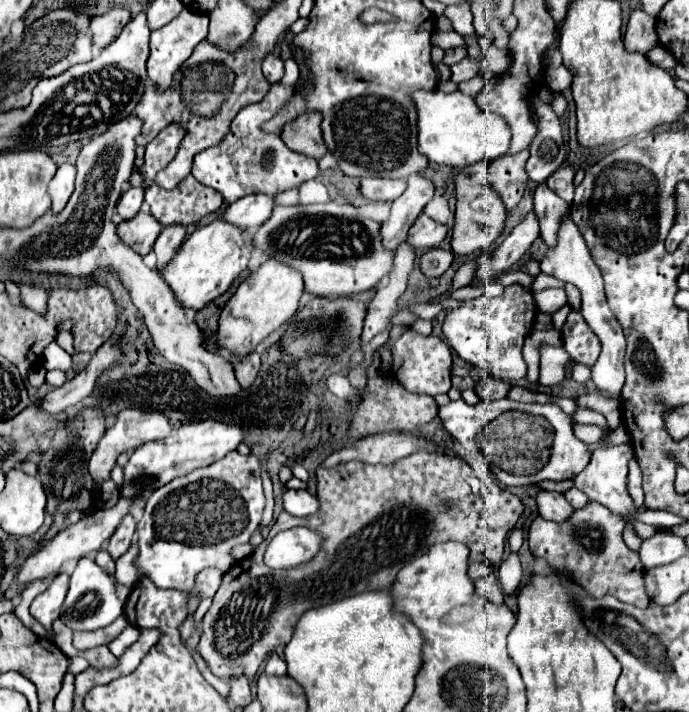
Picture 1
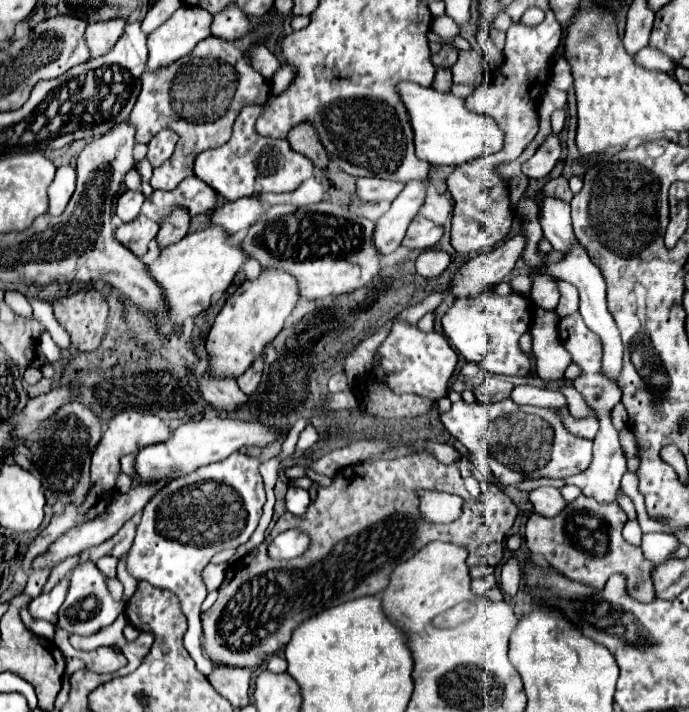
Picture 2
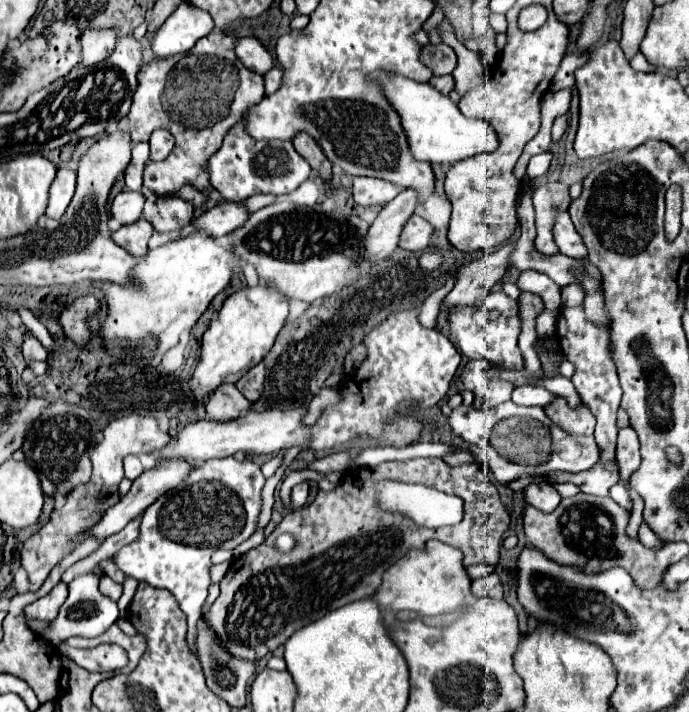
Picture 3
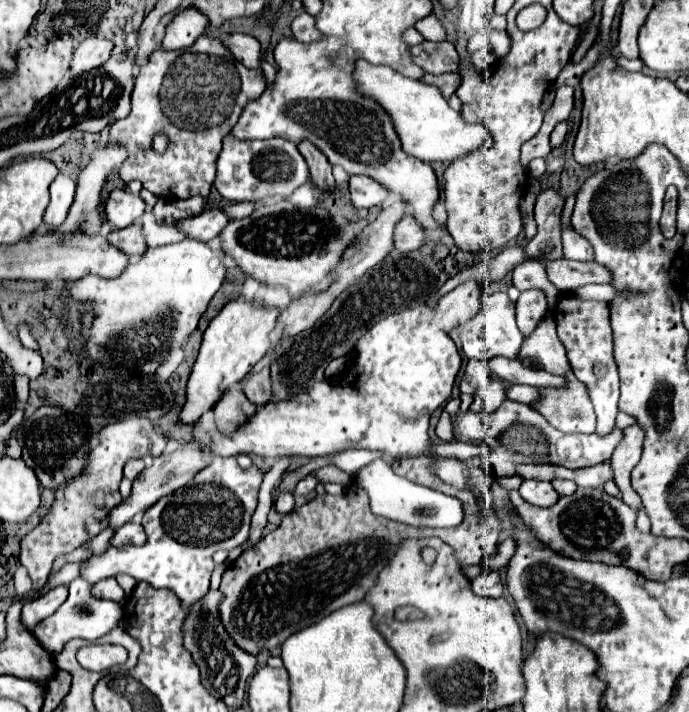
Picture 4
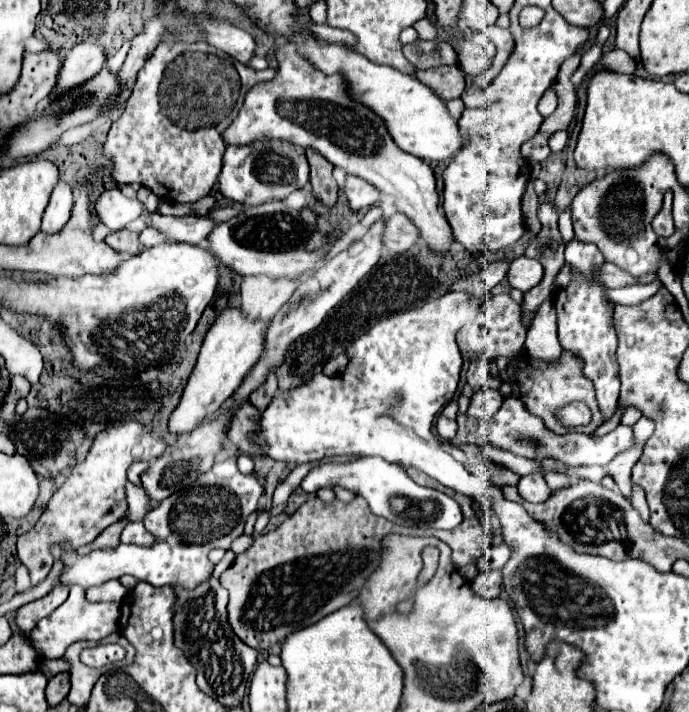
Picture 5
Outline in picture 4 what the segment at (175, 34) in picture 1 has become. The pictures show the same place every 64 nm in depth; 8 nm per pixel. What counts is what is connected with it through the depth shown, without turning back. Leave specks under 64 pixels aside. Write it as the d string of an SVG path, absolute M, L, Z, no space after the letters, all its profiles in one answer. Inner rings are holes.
M188 8L180 12L166 28L166 36L162 40L164 50L182 50L188 48L208 26L208 18L196 8Z

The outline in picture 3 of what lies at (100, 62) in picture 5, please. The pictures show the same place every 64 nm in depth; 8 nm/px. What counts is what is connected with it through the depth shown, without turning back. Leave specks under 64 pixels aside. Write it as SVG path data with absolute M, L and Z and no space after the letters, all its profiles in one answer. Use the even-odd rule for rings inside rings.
M88 30L80 38L82 60L78 66L92 66L106 60L116 46L116 30Z

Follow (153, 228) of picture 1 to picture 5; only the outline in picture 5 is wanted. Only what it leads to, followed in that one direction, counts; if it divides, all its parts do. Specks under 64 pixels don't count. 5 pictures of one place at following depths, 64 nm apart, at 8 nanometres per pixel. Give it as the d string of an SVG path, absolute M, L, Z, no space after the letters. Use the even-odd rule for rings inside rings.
M118 230L106 236L104 240L110 248L114 248L120 254L138 254L140 252L140 242L138 242L138 234L130 232L130 230Z

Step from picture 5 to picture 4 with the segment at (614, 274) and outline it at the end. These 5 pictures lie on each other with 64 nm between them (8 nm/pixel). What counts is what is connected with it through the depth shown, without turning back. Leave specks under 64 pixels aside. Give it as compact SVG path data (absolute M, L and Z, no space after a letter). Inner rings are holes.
M562 258L560 262L556 260L550 264L548 278L560 292L568 292L586 284L610 284L612 272L596 262L574 262Z

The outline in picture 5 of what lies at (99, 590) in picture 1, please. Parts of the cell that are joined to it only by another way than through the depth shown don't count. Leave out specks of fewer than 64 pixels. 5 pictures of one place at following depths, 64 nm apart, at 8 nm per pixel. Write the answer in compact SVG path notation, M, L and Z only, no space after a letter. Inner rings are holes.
M72 586L68 600L56 612L52 612L52 616L46 616L44 620L40 620L40 624L36 624L36 628L30 632L28 638L42 658L62 658L66 648L72 642L78 642L78 640L98 642L104 636L118 632L118 616L120 616L120 604L88 602L84 598L84 590L80 586Z

